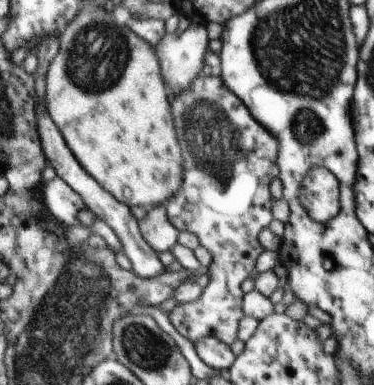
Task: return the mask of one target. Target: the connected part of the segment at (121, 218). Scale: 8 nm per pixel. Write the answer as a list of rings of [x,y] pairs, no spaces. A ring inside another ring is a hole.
[[[37,102],[37,122],[44,154],[54,168],[56,175],[62,177],[74,190],[77,190],[90,210],[112,228],[123,246],[123,253],[131,261],[132,270],[144,278],[157,277],[162,274],[165,268],[164,264],[158,258],[158,251],[144,238],[139,220],[132,216],[127,204],[120,202],[85,169],[85,166],[78,160],[66,142],[60,127],[54,122],[47,105],[44,103]]]

